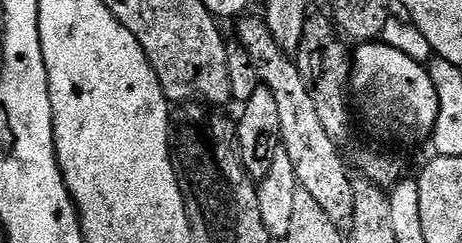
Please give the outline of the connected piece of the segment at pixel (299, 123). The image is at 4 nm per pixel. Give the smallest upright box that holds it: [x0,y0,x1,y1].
[235,16,354,222]

